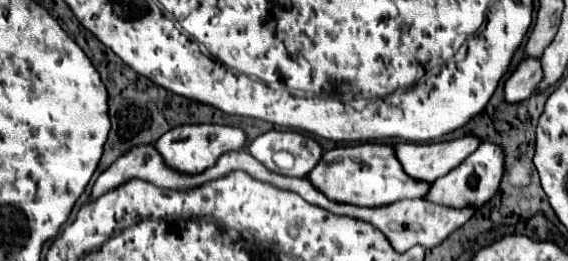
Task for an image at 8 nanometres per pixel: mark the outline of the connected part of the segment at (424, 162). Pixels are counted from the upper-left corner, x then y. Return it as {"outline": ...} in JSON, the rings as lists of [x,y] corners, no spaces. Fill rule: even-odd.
{"outline":[[[463,136],[457,140],[435,142],[435,144],[395,144],[395,154],[403,170],[415,180],[433,182],[453,170],[461,160],[473,154],[481,144],[477,136]]]}

